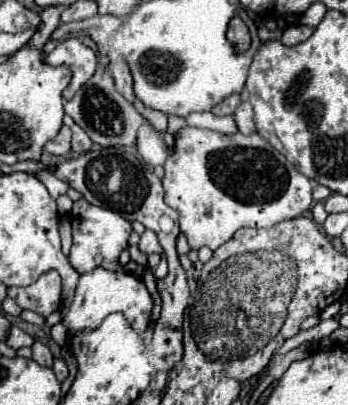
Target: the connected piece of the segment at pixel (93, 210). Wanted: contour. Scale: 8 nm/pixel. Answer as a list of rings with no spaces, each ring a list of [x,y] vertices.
[[[79,199],[73,207],[71,215],[73,225],[73,245],[69,253],[69,261],[77,273],[87,273],[95,267],[103,267],[115,271],[119,267],[119,255],[127,249],[127,239],[131,235],[131,223],[123,219],[119,213],[95,207],[85,199]]]

